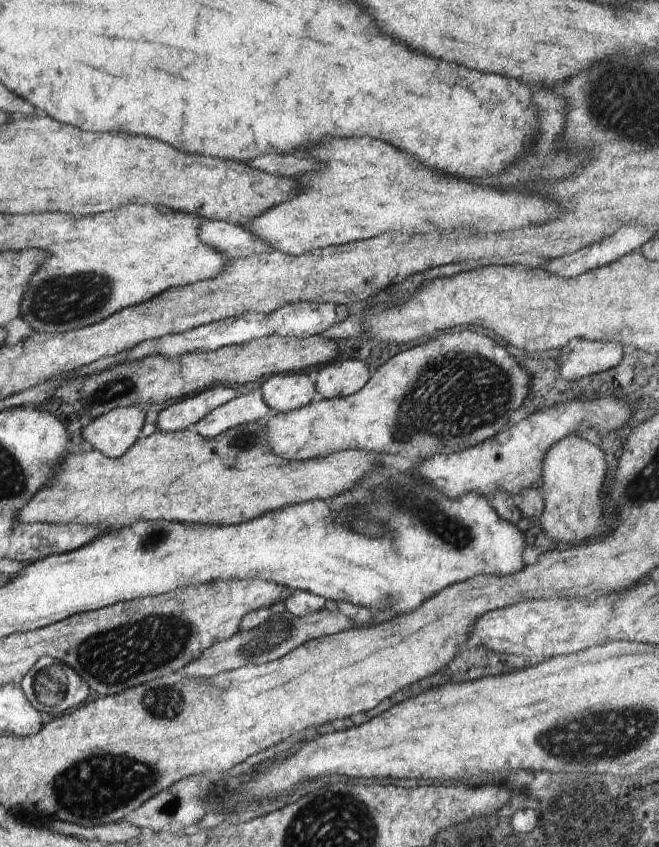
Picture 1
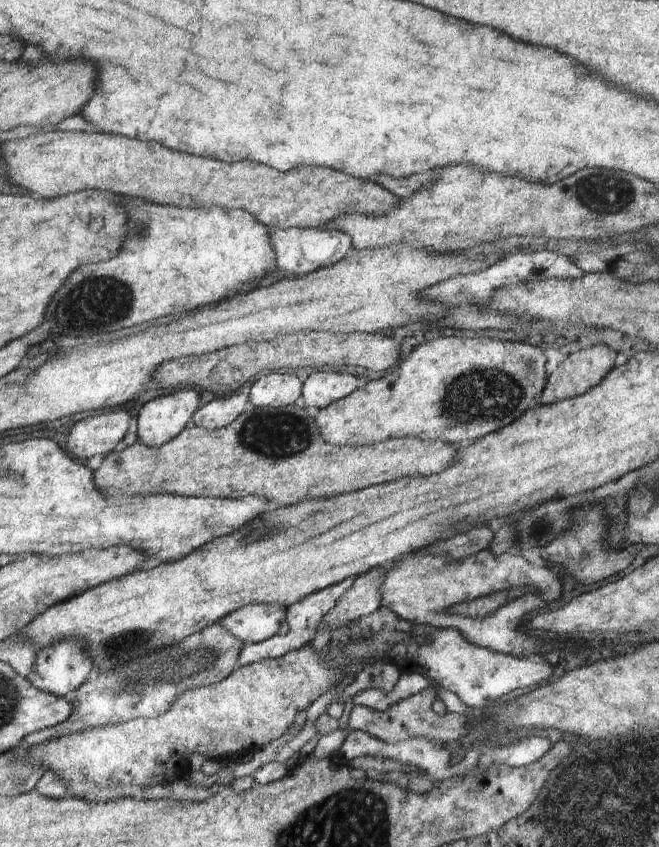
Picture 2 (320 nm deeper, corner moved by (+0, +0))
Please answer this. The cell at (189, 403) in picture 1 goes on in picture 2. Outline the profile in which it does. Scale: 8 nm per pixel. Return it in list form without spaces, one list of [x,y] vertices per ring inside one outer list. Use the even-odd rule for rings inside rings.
[[[184,388],[146,402],[136,416],[139,442],[159,447],[172,440],[199,409],[199,398],[194,388]]]

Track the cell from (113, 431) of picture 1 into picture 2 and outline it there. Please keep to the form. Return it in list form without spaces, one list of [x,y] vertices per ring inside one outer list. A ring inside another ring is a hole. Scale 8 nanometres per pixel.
[[[121,408],[82,419],[70,430],[66,450],[81,461],[94,454],[107,455],[124,438],[130,418],[130,413]]]

